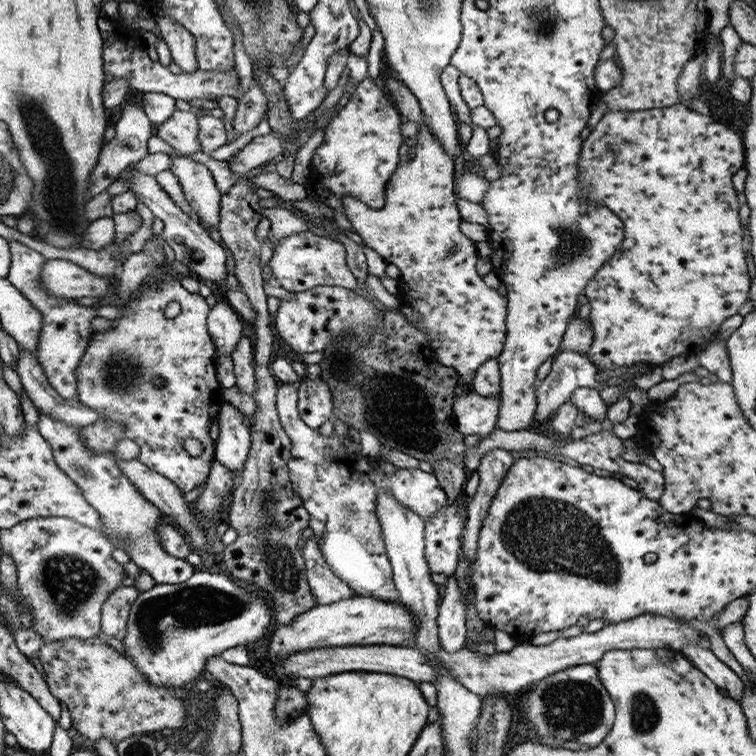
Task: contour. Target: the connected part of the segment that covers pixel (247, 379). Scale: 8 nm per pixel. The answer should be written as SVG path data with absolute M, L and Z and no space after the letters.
M244 335L235 344L232 353L232 369L235 377L235 387L240 392L246 395L253 395L255 392L255 377L254 377L254 349L249 339Z

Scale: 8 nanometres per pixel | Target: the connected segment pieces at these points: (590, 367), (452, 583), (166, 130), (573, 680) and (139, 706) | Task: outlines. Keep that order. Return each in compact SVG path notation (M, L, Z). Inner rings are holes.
M577 351L557 352L549 373L537 381L535 426L548 428L548 422L558 406L561 406L579 386L593 386L597 368Z
M452 574L447 577L437 606L437 640L445 653L459 651L465 644L465 610L464 596Z
M173 111L171 118L157 126L155 137L167 143L177 153L183 155L201 152L197 141L197 118L193 112Z
M594 665L571 666L539 682L519 700L521 719L537 734L537 744L561 748L564 741L590 747L597 746L607 736L614 722L614 706L605 687L600 683Z
M99 636L86 638L80 641L78 638L64 638L63 640L45 642L37 651L37 657L43 672L49 692L59 702L65 704L71 718L71 729L81 736L95 742L98 738L107 738L114 746L133 734L157 735L163 728L174 729L185 727L189 720L189 708L169 688L156 686L148 682L145 675L137 671L137 667L119 655Z

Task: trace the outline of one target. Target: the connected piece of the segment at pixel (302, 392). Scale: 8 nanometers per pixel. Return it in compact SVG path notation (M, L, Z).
M305 375L298 384L296 407L300 419L312 429L329 420L333 412L329 388L319 376Z

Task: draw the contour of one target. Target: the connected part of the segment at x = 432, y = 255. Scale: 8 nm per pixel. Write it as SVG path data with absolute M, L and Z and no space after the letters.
M383 67L384 75L379 77L379 85L393 102L394 108L402 119L411 121L419 127L419 134L415 138L414 148L405 165L398 166L389 181L383 187L384 205L379 210L363 205L360 200L350 195L340 197L344 215L351 223L364 244L376 252L387 264L394 264L398 268L397 288L395 293L402 298L401 305L410 306L421 315L419 327L423 334L428 334L428 346L434 354L434 360L441 366L451 367L459 376L458 385L469 392L472 378L481 363L487 359L495 359L502 351L505 338L506 299L501 297L495 289L483 283L475 271L475 261L478 258L476 244L471 242L459 231L459 213L453 199L452 177L454 174L453 159L441 150L441 144L431 138L429 129L423 126L421 110L414 94L400 81L393 78L391 68Z

